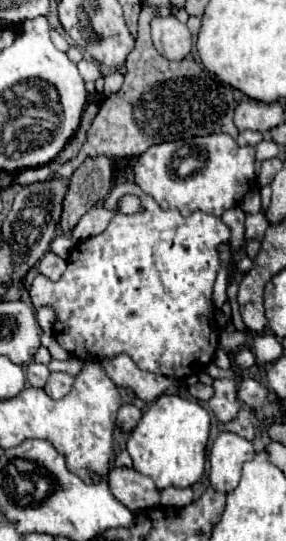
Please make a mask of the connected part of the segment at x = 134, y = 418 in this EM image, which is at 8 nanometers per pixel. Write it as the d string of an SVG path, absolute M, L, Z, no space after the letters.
M122 404L118 410L118 416L116 416L116 426L122 432L132 432L140 418L142 418L142 412L134 404Z

